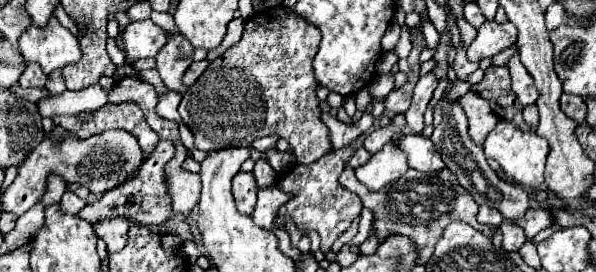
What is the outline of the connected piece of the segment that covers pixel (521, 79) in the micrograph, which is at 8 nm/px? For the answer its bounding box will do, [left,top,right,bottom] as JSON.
[508,54,538,106]

